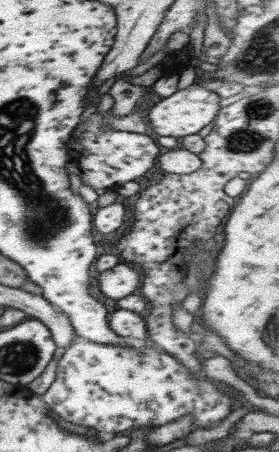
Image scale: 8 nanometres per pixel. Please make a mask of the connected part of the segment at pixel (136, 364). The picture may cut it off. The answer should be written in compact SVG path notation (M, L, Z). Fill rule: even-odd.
M83 342L71 343L65 347L64 353L57 362L54 381L41 394L41 399L50 411L61 419L78 426L92 428L108 436L131 427L157 427L171 423L177 418L191 414L193 429L215 427L231 409L231 401L225 393L217 390L211 383L197 379L201 373L190 373L179 364L173 356L159 353L146 346L140 348L123 347L121 345L103 345L102 343Z

